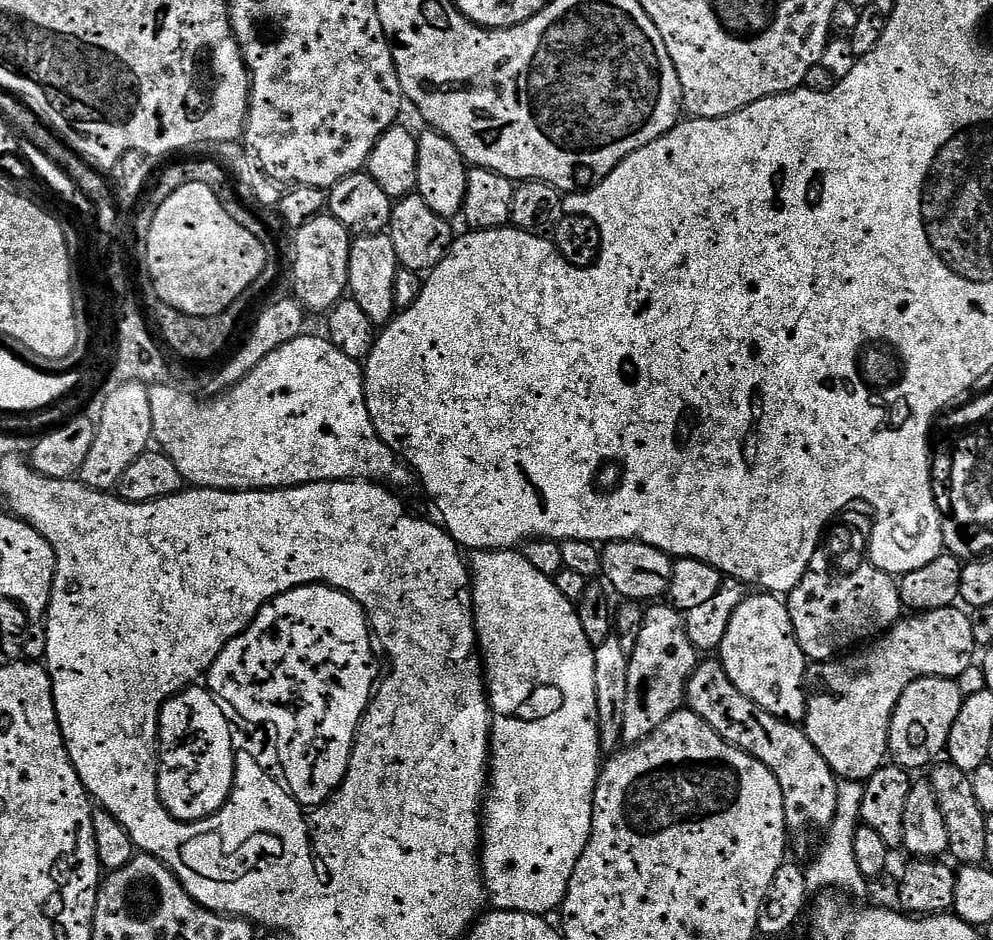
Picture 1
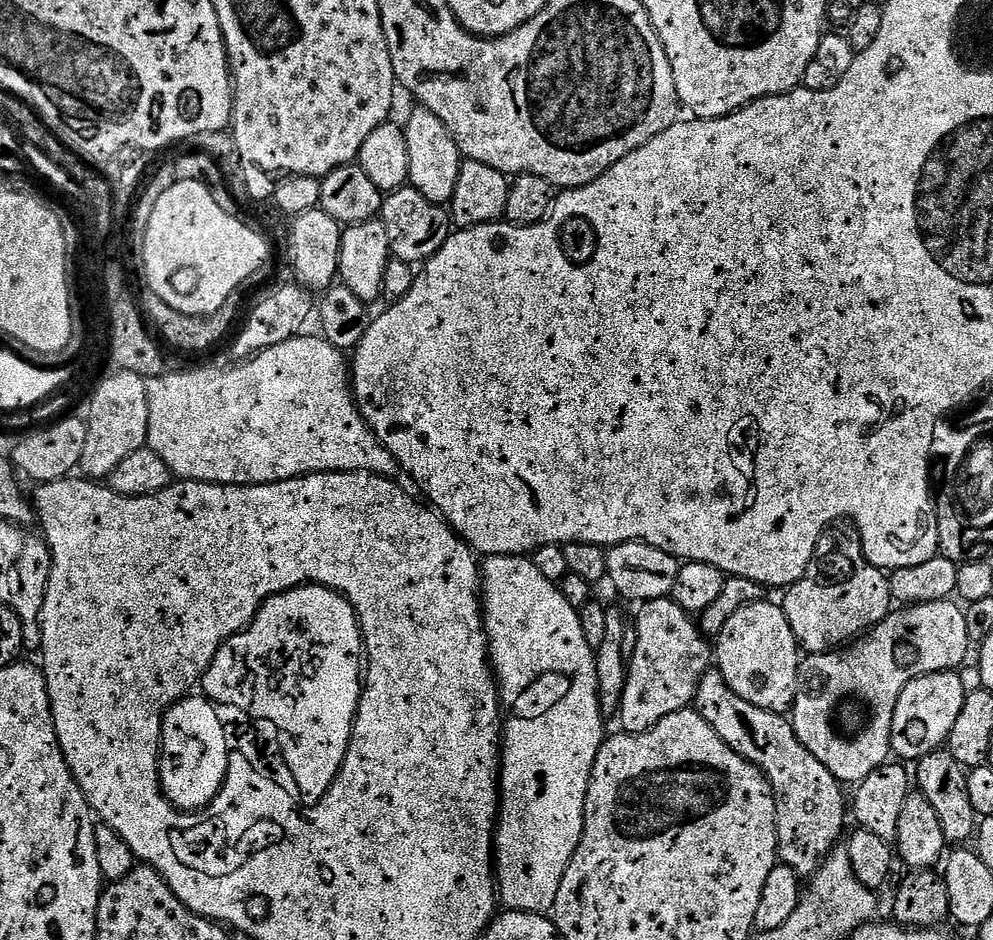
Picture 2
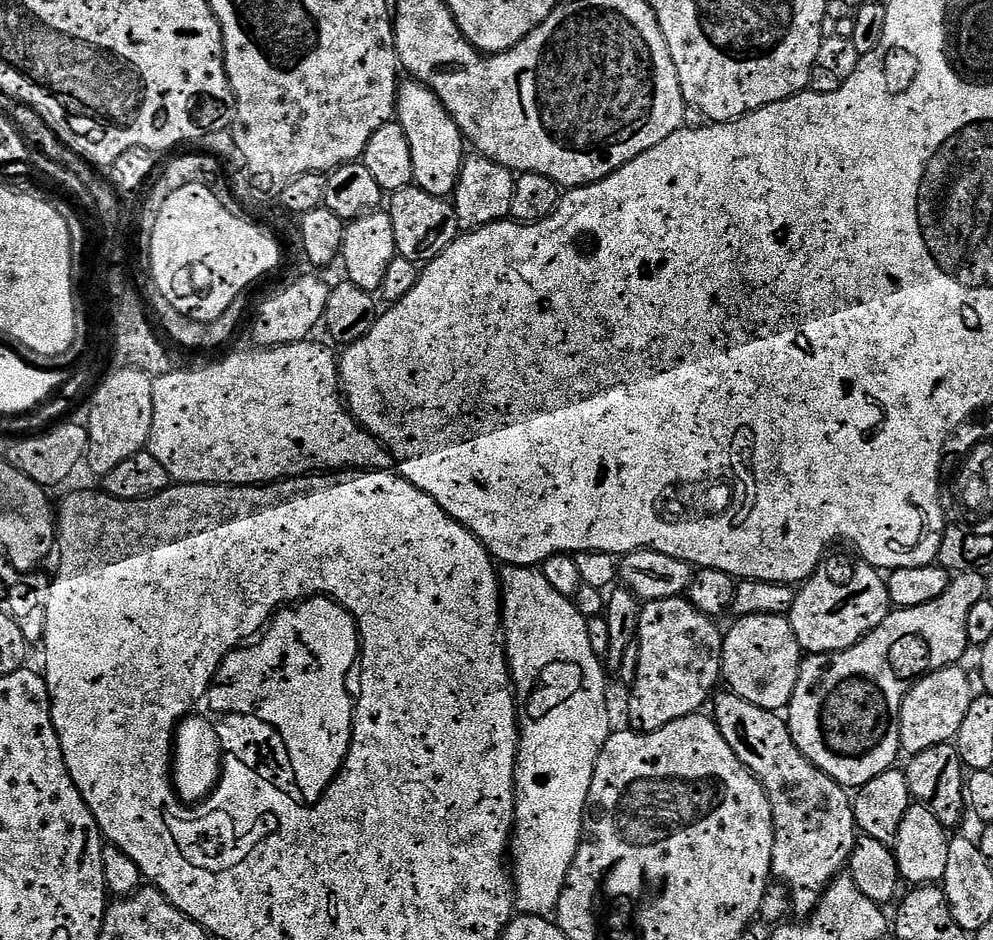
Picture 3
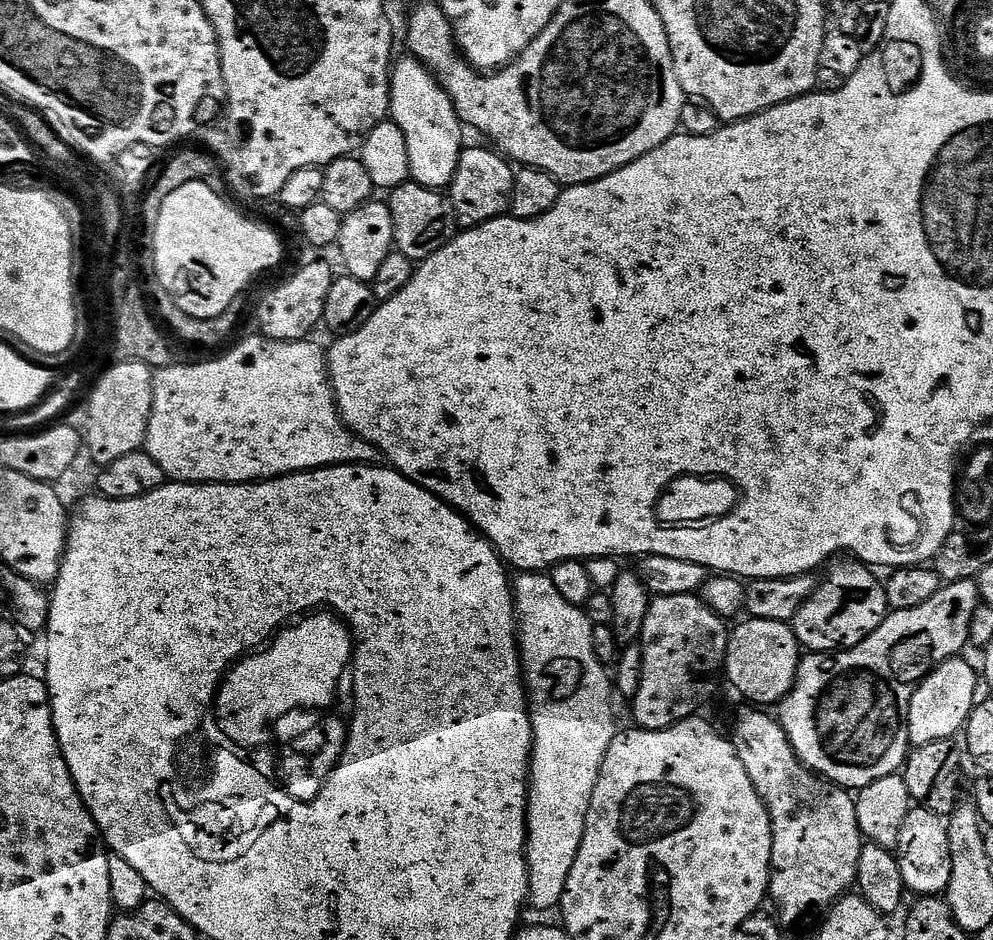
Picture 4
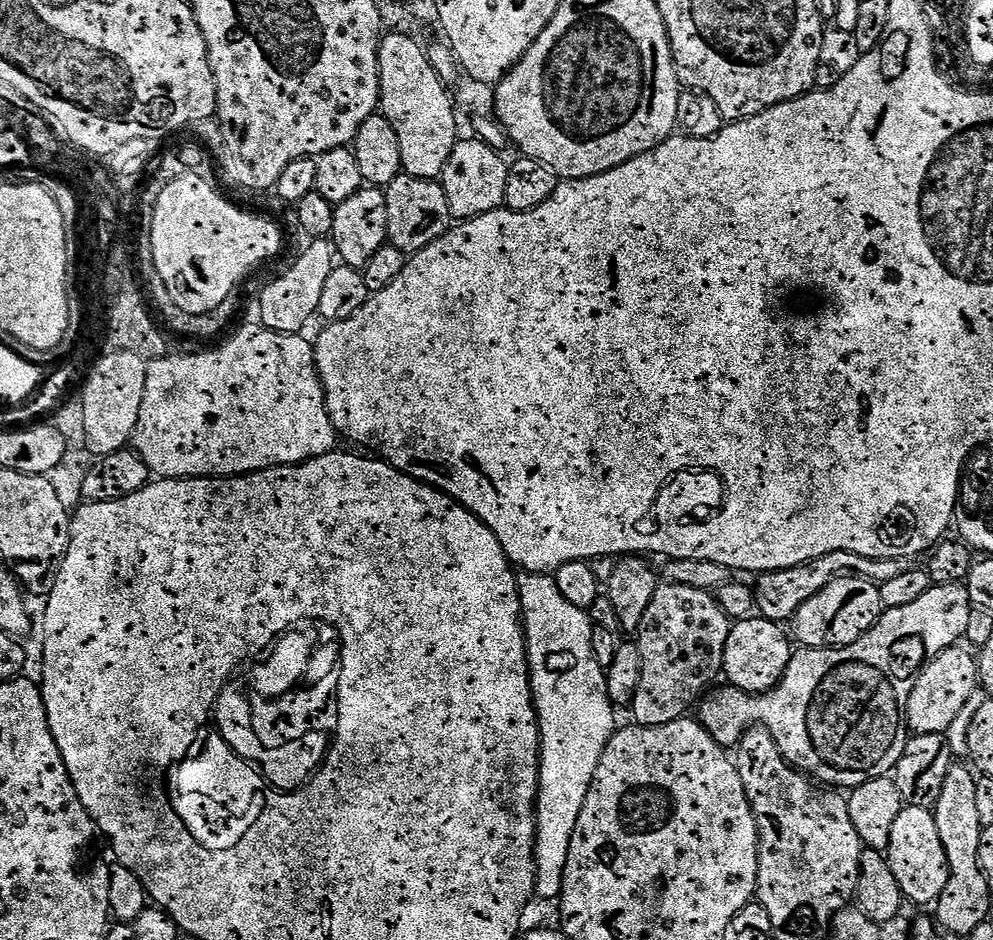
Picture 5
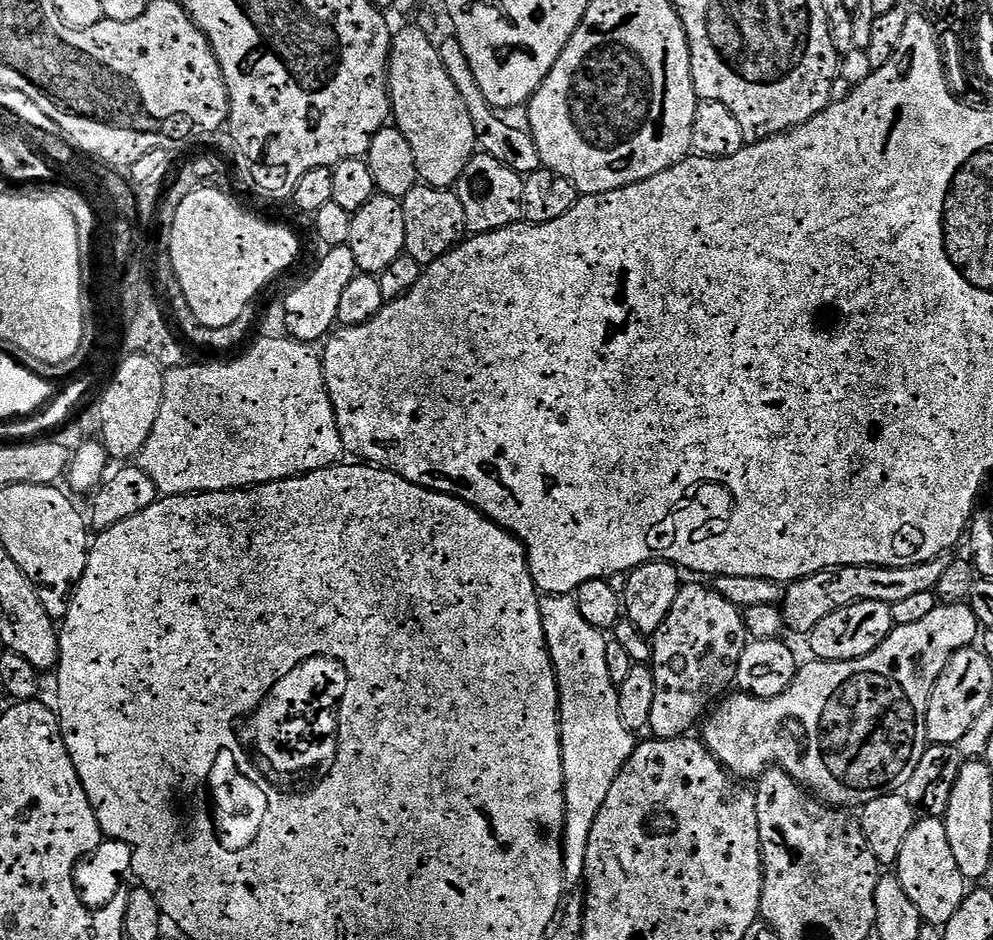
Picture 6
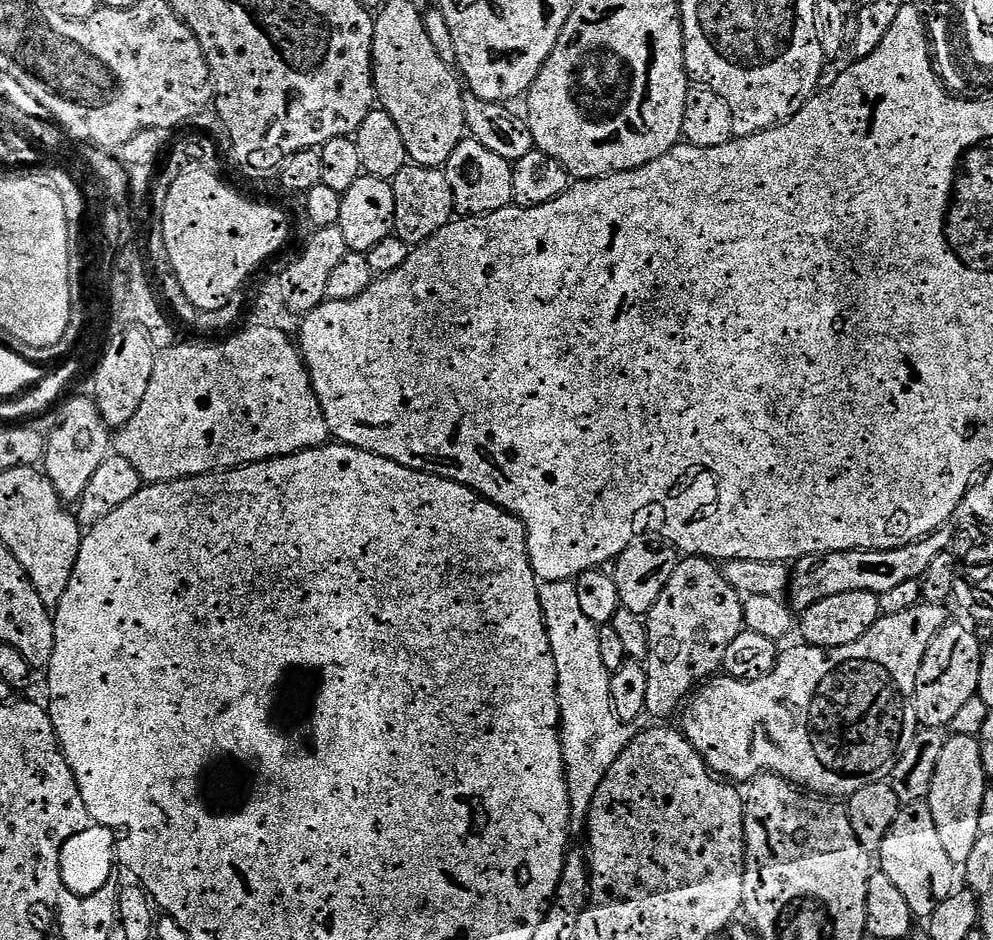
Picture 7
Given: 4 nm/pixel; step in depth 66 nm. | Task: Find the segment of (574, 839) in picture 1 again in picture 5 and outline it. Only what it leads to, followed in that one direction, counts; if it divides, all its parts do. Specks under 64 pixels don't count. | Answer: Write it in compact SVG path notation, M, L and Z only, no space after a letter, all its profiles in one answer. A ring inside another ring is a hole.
M524 574L520 581L520 611L524 621L524 638L528 641L528 668L532 677L532 699L536 701L536 716L540 720L540 793L536 796L536 896L539 899L555 901L562 890L562 882L566 874L566 862L570 854L570 842L574 838L574 830L578 826L578 814L582 810L582 802L586 802L586 794L592 785L594 774L598 770L598 762L610 742L612 733L617 731L617 709L608 696L606 669L594 658L592 645L593 622L585 609L573 606L562 598L562 590L558 590L555 579L548 574Z

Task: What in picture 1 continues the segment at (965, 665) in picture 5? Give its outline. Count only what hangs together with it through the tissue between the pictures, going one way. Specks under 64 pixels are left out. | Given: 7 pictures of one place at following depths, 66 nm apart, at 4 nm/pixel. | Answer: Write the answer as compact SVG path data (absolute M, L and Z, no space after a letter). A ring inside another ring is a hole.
M921 676L919 680L910 682L890 717L888 751L891 759L899 767L909 770L924 768L931 760L939 761L945 755L950 726L954 726L954 718L958 718L964 698L957 681L947 676Z

